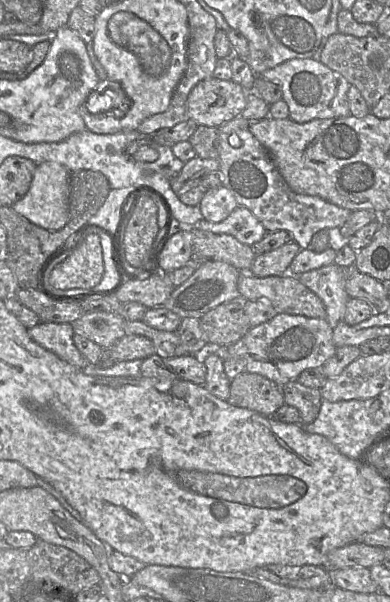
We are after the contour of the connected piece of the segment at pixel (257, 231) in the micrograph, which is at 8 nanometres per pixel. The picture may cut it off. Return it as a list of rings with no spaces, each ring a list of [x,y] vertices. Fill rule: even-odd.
[[[240,205],[221,222],[214,223],[202,219],[195,227],[215,234],[231,235],[242,244],[250,247],[259,242],[267,233],[261,222],[252,212]]]

